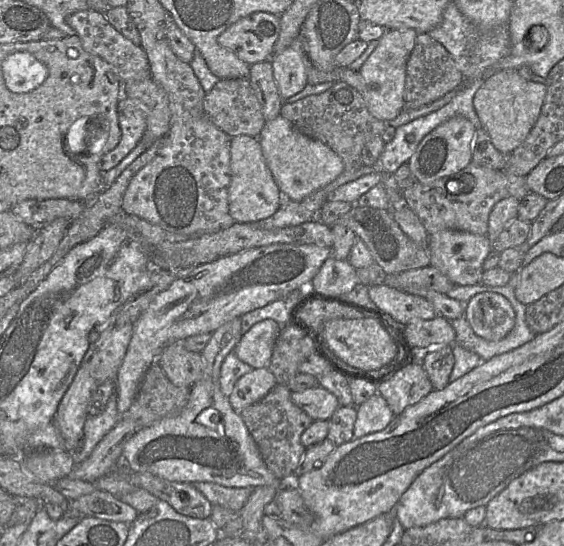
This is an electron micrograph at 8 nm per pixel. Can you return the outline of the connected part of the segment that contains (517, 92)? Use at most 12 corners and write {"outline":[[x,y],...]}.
{"outline":[[518,69],[487,78],[473,104],[511,154],[539,118],[546,86]]}

